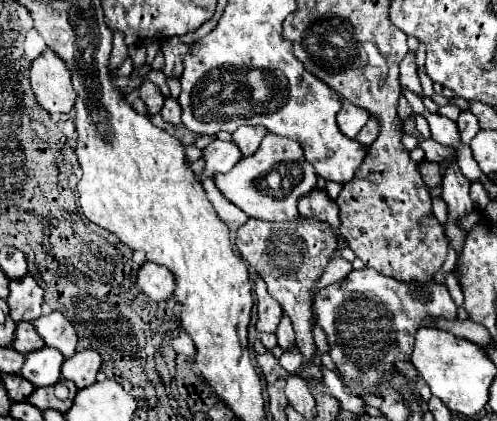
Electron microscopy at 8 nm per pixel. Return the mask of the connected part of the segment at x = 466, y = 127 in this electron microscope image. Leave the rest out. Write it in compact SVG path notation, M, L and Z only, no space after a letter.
M461 112L459 120L457 122L457 128L459 128L459 134L461 134L461 142L463 144L469 144L471 138L479 132L479 122L477 118L471 114L471 112Z

